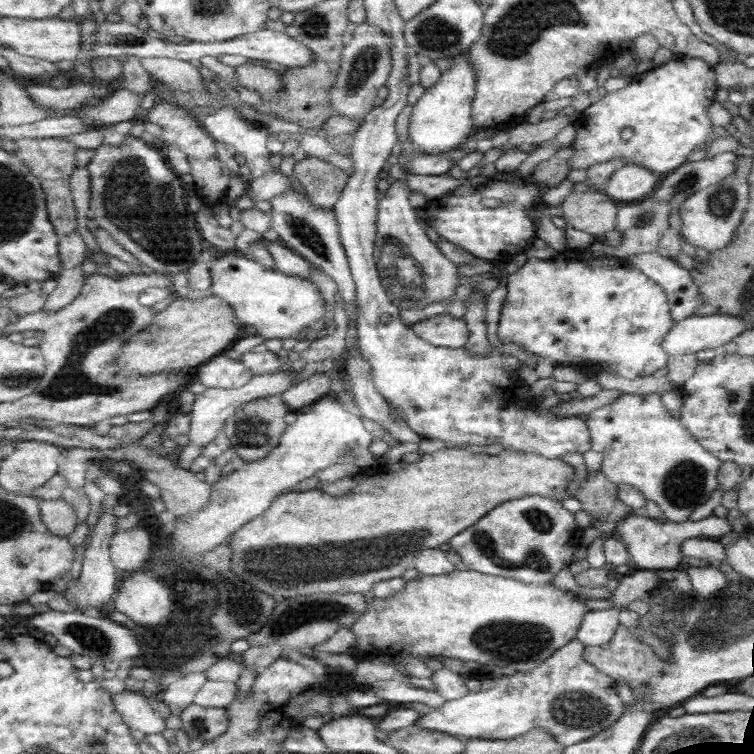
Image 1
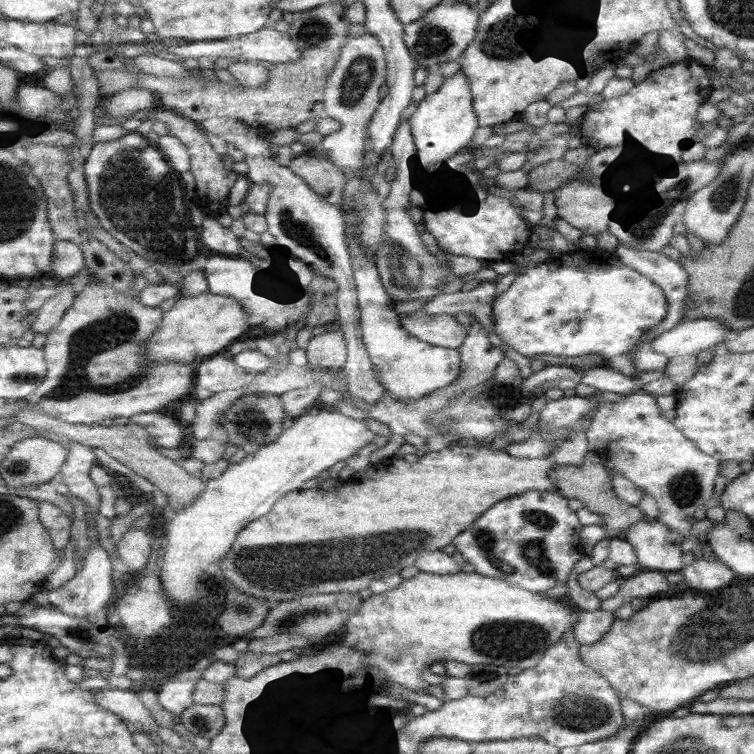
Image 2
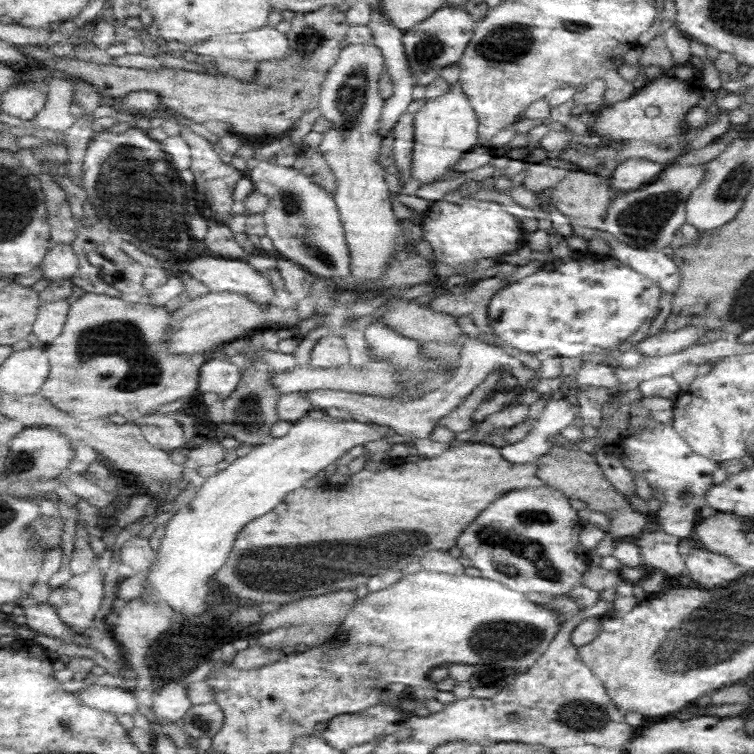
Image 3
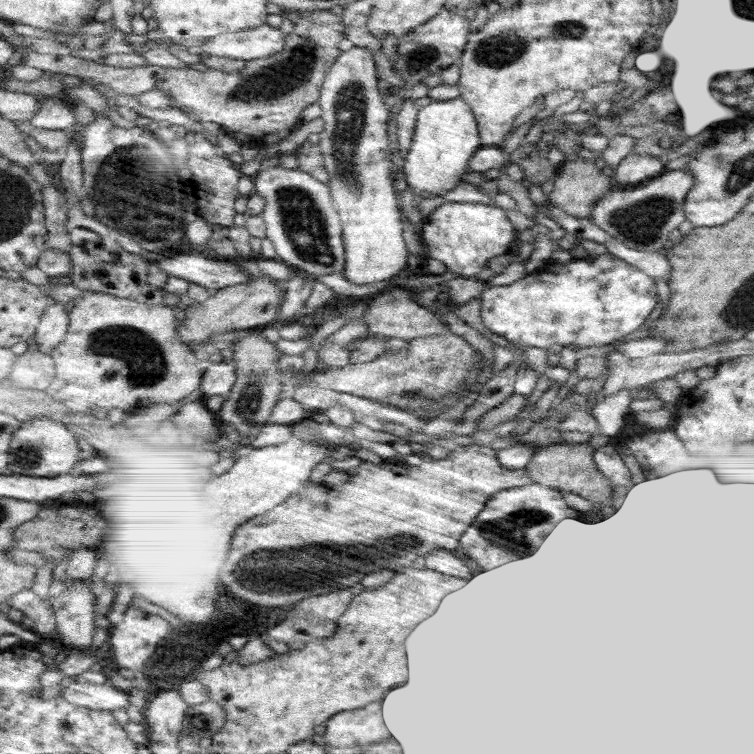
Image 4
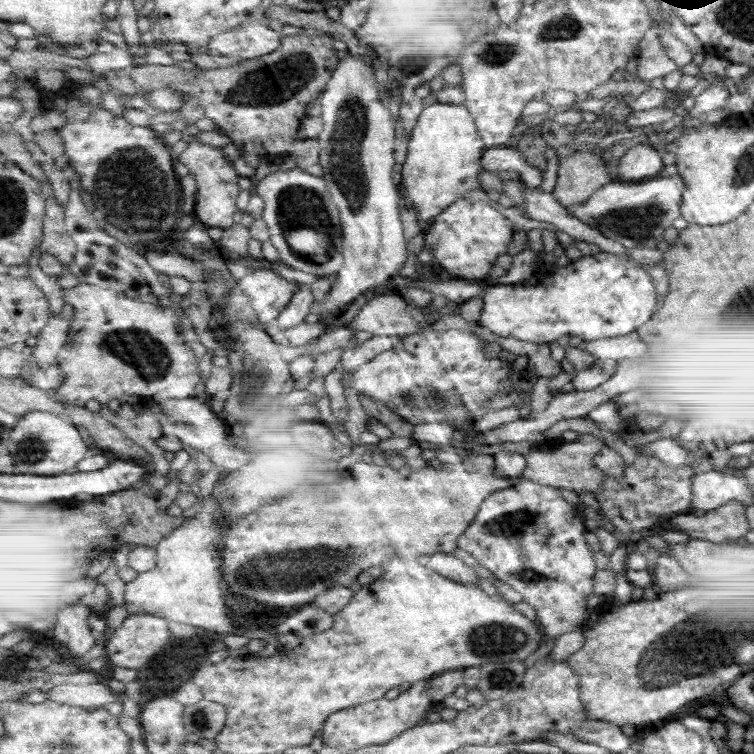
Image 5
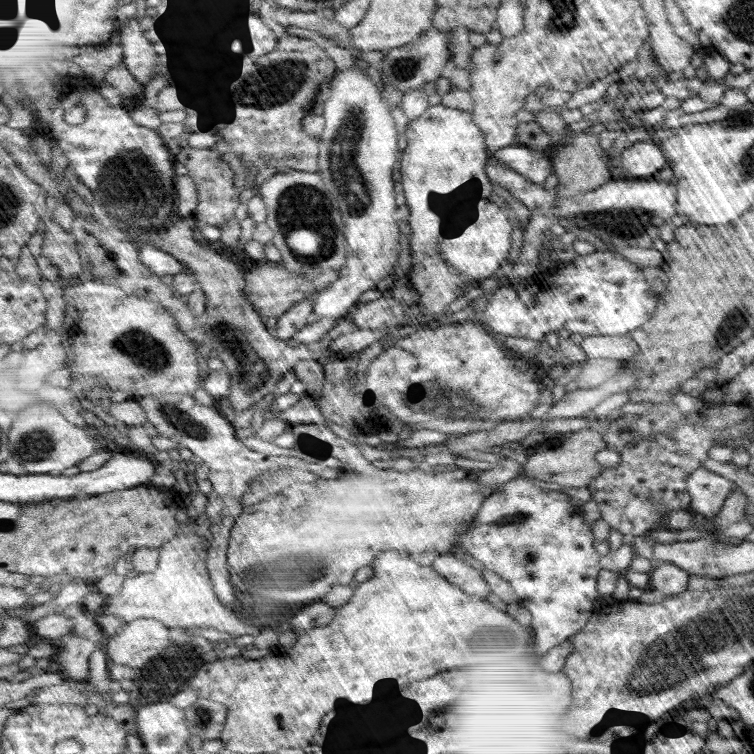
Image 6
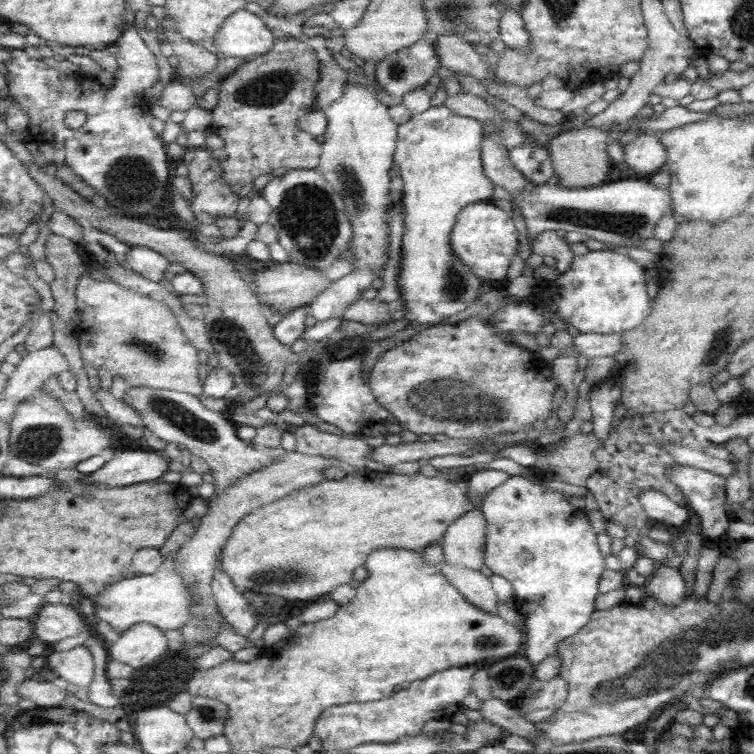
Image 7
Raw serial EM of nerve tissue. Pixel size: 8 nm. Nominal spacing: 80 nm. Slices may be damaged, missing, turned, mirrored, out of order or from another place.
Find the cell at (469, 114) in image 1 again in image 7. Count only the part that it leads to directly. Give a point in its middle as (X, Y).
(440, 154)

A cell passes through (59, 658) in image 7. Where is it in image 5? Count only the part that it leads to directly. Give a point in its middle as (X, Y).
(73, 629)

